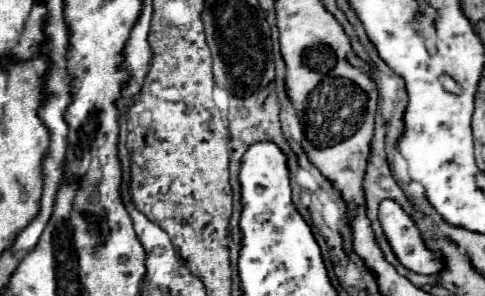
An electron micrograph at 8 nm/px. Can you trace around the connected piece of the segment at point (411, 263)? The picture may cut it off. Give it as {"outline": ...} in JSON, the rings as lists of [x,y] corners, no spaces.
{"outline":[[[381,202],[379,222],[393,252],[405,268],[417,274],[439,274],[439,270],[443,270],[443,254],[425,244],[413,218],[397,202]]]}

